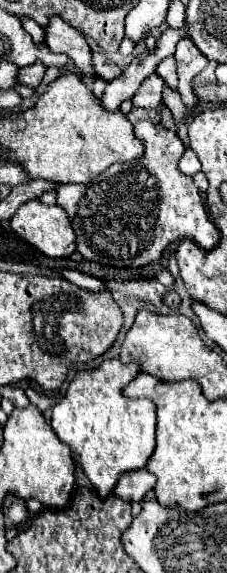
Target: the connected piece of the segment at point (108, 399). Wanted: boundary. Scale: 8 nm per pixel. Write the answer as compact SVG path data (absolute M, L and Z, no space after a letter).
M118 359L104 361L90 371L80 371L64 399L52 407L52 429L70 445L74 461L80 463L100 499L112 493L122 473L146 467L154 453L156 409L152 401L122 397L122 387L130 383L138 371L138 365L122 365Z

